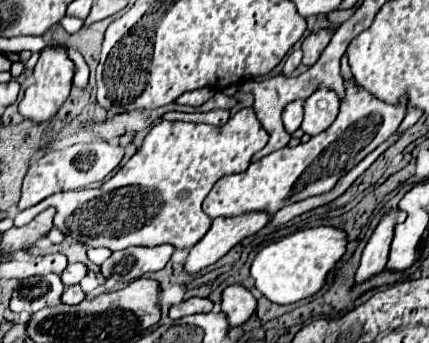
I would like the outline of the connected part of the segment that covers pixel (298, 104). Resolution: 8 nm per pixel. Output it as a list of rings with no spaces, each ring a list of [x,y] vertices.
[[[296,99],[296,101],[292,101],[284,107],[282,121],[284,121],[284,129],[288,133],[294,133],[300,127],[300,123],[302,123],[302,105],[304,105],[304,101]]]

